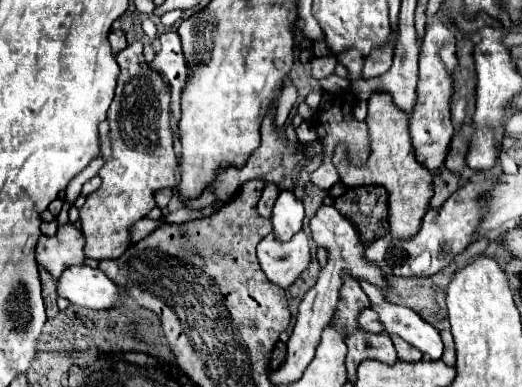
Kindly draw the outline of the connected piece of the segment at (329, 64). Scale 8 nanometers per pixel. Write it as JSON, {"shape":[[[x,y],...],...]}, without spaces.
{"shape":[[[330,54],[324,57],[313,58],[312,60],[312,77],[315,79],[323,79],[334,72],[337,59]]]}

